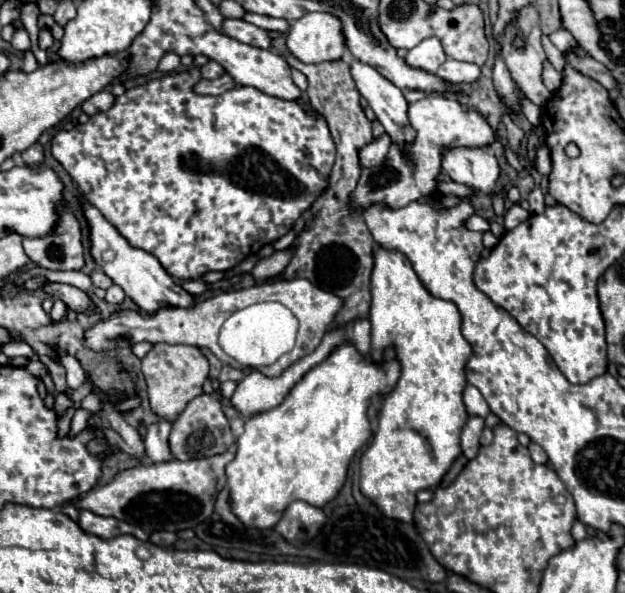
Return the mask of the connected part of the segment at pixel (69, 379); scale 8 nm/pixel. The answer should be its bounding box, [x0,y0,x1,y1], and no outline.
[62,356,86,390]

